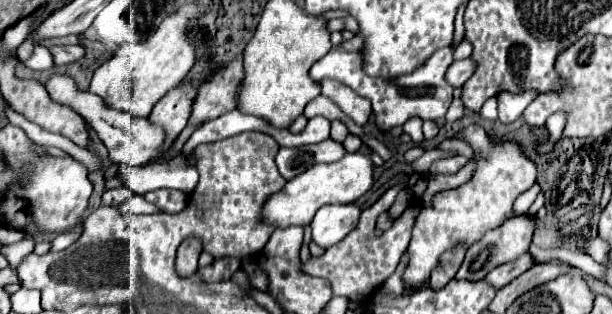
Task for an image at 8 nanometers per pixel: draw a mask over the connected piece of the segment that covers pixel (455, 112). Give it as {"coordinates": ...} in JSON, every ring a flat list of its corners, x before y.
{"coordinates":[[456,88,456,98,450,104,450,108,448,108,448,112,446,112,444,118,446,118,446,122,454,122,454,120,462,118,462,112,464,112,464,104,460,100,460,88]]}

